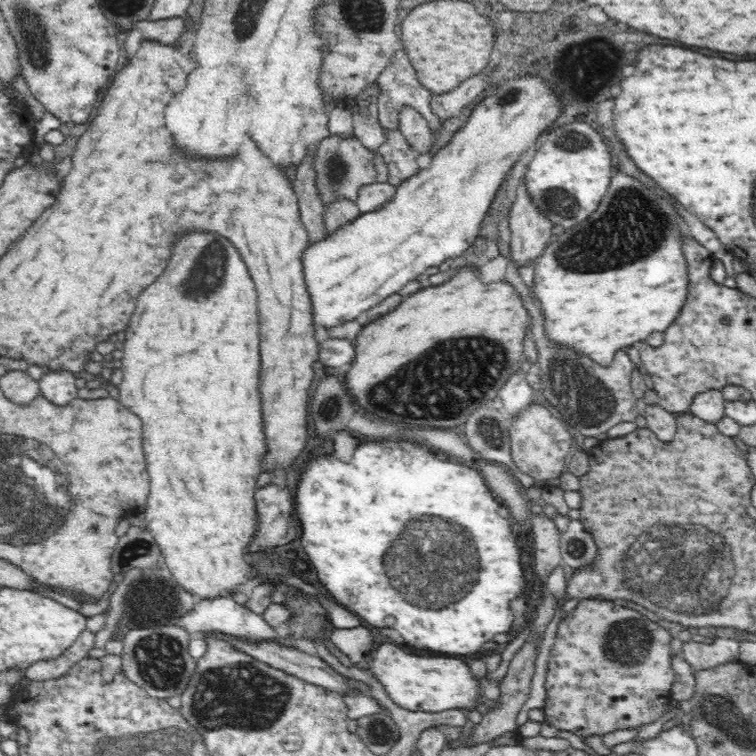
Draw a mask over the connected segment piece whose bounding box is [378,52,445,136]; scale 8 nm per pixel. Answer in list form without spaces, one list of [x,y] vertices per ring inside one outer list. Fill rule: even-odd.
[[[396,52],[393,57],[393,62],[389,68],[382,74],[379,79],[379,99],[378,99],[378,112],[380,124],[385,130],[399,129],[399,116],[400,107],[403,104],[412,105],[420,112],[420,115],[428,122],[428,127],[433,136],[440,133],[443,129],[444,120],[437,116],[432,109],[432,99],[434,94],[427,90],[423,85],[416,80],[416,72],[412,70],[412,64],[408,60],[405,52]]]

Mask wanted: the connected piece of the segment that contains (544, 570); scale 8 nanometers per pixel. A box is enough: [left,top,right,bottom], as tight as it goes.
[530,512,564,587]

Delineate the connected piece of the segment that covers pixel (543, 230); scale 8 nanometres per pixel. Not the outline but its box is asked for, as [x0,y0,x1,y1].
[509,179,554,266]

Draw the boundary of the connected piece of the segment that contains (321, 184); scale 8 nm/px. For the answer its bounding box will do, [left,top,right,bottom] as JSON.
[315,135,376,204]

